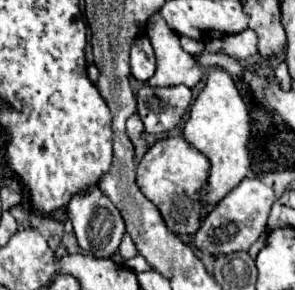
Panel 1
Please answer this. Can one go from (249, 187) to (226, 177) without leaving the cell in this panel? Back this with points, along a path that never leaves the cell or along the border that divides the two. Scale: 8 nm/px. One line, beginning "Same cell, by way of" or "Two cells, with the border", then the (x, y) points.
Two cells, with the border (211, 207), (216, 206), (220, 200), (223, 200), (224, 196), (231, 192), (232, 188), (238, 186), (244, 178), (252, 176)

